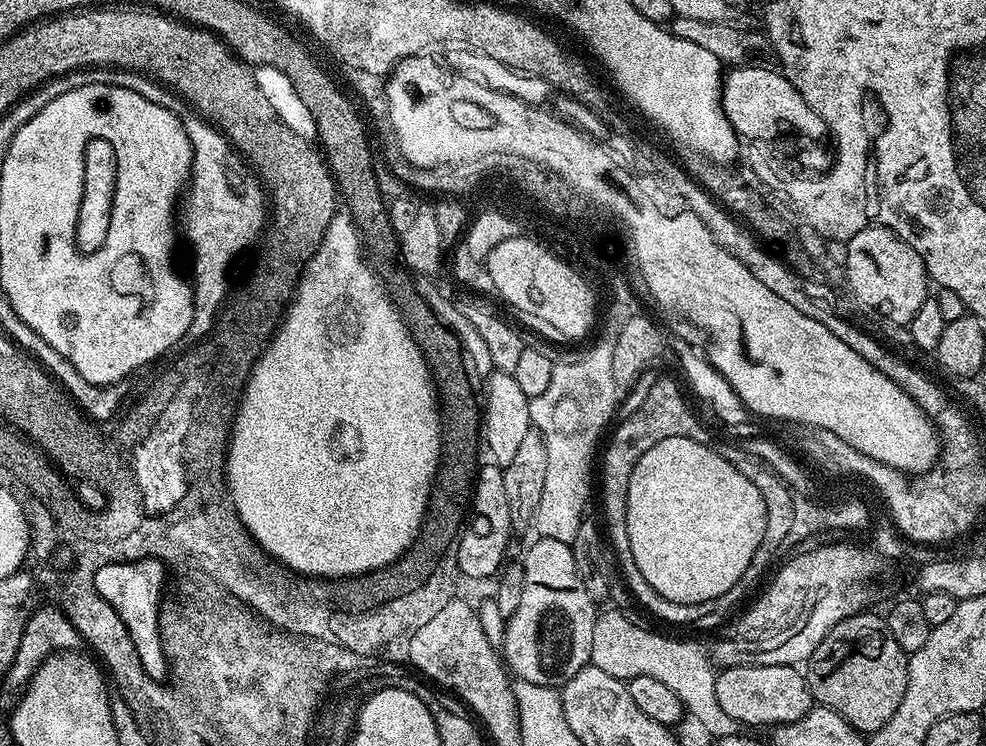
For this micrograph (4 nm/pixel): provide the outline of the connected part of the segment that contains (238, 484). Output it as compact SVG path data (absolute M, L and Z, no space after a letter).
M338 210L330 226L326 226L326 234L296 285L295 297L288 305L276 335L260 353L244 387L244 395L240 397L240 408L232 424L232 439L228 441L226 449L228 492L232 495L236 513L247 526L248 533L269 557L301 576L339 578L377 572L407 552L420 535L420 525L428 510L428 497L432 495L436 469L440 467L441 443L442 408L438 403L438 393L428 364L408 333L408 327L404 325L404 319L400 317L391 296L384 291L380 277L372 271L362 251L360 232L352 221L352 215L346 210Z

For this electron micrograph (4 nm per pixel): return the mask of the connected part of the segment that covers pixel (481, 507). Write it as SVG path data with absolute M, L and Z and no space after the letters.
M491 462L485 464L485 468L483 465L476 473L472 503L460 533L460 549L458 549L459 575L469 576L472 580L484 580L492 575L495 577L501 571L505 563L504 551L508 548L508 539L514 535L510 502L506 499L504 470L498 464Z

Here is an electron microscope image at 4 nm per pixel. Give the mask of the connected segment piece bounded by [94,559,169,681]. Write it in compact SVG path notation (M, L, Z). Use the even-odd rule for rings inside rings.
M157 559L125 560L98 570L97 577L94 578L94 586L98 594L106 602L110 602L118 618L122 618L146 674L152 679L163 681L169 675L169 660L164 656L160 642L162 589L158 586L158 574L166 574L166 568Z

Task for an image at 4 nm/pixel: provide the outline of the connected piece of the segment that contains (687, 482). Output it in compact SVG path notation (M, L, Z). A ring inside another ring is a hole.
M666 438L666 442L658 442L638 458L638 466L634 466L634 474L630 474L630 494L626 510L626 530L630 538L630 554L634 554L634 562L662 594L670 602L679 604L707 604L715 602L742 574L746 574L746 566L754 558L754 550L762 542L762 534L766 530L766 506L762 502L762 494L736 469L735 463L714 449L700 445L690 438Z

